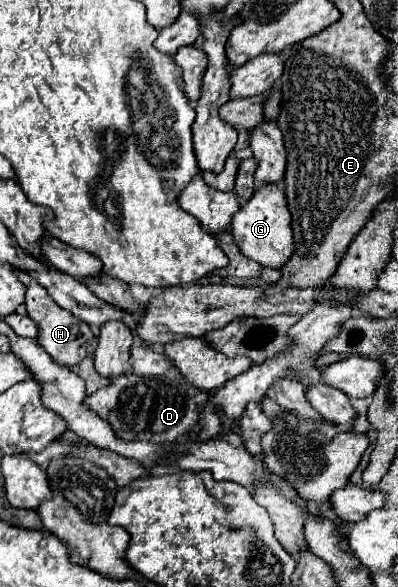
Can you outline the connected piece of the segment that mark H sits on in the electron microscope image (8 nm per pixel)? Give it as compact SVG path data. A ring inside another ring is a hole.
M18 270L18 278L22 280L22 284L26 286L26 310L28 316L40 326L40 334L38 334L38 344L60 364L64 366L74 366L78 364L84 356L86 350L90 346L90 342L94 340L94 334L90 330L90 326L78 318L74 318L68 310L60 308L46 292L44 286L40 286L32 276L28 276L28 272Z

